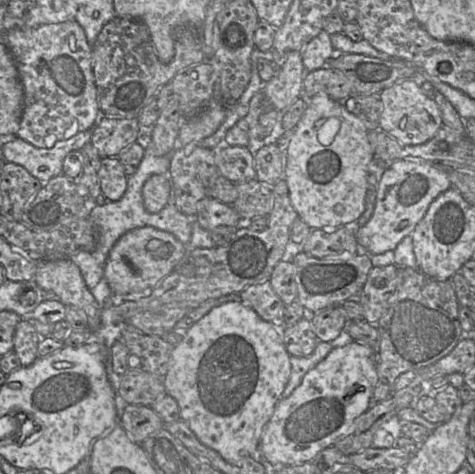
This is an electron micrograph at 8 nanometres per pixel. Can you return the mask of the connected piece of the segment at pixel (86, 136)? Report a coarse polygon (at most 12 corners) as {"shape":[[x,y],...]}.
{"shape":[[93,128],[51,148],[2,137],[5,162],[42,184],[63,174],[66,155],[91,141]]}

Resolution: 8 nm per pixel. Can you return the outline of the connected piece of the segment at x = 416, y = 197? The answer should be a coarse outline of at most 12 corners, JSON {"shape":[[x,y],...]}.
{"shape":[[414,160],[384,171],[360,249],[396,248],[452,187]]}

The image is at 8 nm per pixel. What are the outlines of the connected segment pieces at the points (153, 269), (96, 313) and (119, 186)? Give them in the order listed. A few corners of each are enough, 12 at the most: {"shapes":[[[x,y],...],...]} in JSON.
{"shapes":[[[145,226],[123,234],[104,278],[114,296],[148,292],[188,247]],[[70,258],[37,263],[34,281],[99,329],[101,306]],[[118,157],[101,159],[98,178],[102,195],[122,198],[128,176]]]}

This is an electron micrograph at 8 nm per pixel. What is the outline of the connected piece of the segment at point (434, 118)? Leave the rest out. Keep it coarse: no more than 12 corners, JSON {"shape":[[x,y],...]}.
{"shape":[[414,80],[379,93],[380,130],[406,145],[431,140],[440,109]]}

